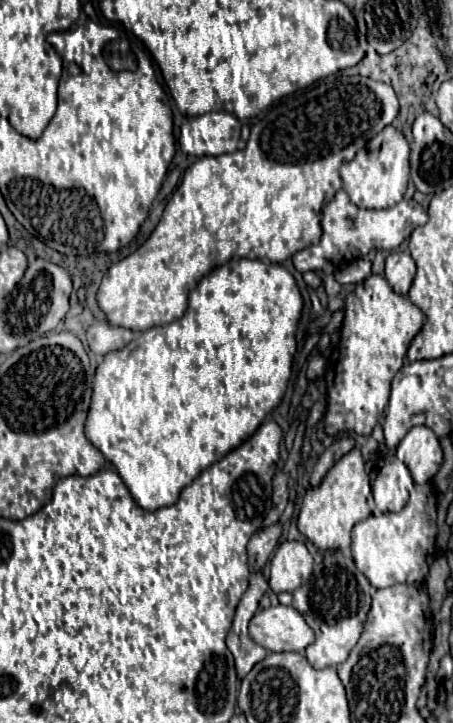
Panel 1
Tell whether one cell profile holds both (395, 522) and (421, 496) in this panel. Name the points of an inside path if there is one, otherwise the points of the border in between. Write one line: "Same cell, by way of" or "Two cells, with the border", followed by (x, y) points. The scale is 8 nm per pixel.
Same cell, by way of (409, 510)

